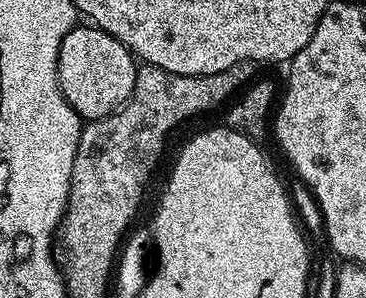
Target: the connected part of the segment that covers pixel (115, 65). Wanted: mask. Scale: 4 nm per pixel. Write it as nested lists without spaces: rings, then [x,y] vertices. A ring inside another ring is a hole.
[[[75,26],[68,34],[64,34],[64,42],[60,42],[58,81],[68,106],[72,106],[76,110],[76,114],[82,117],[83,121],[89,122],[112,114],[125,104],[134,89],[139,65],[136,63],[134,53],[130,49],[125,48],[119,40],[112,38],[112,34],[108,34],[103,28],[82,27]]]

